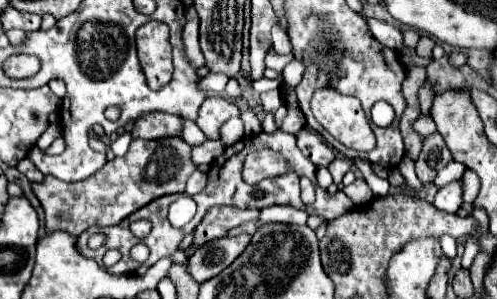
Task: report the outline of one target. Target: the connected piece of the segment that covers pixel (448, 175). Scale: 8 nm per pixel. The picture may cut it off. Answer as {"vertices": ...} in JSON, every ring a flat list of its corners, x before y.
{"vertices":[[451,161,449,165,445,165,445,167,437,173,435,185,437,185,437,187,443,187,443,185,455,181,455,179,461,179,463,171,465,171,465,167,463,167,459,161]]}

